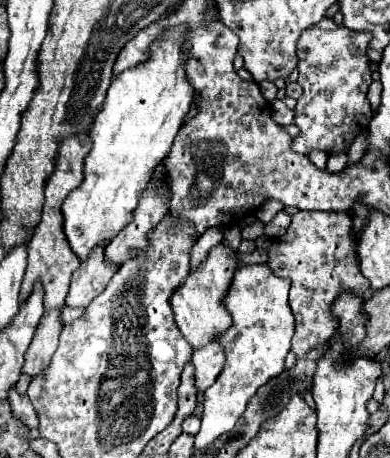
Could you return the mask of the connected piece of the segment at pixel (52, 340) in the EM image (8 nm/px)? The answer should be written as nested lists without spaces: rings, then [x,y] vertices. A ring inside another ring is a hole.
[[[59,308],[59,312],[45,312],[45,316],[39,320],[35,336],[25,352],[25,364],[23,364],[25,374],[37,376],[41,370],[49,366],[51,354],[57,348],[57,340],[63,328],[61,310],[63,308]]]

